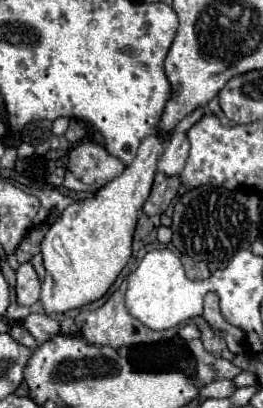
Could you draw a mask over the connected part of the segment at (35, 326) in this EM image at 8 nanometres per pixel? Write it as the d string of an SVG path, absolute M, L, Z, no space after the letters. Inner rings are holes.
M29 314L27 318L23 318L23 326L35 336L39 344L61 334L61 324L47 314Z

